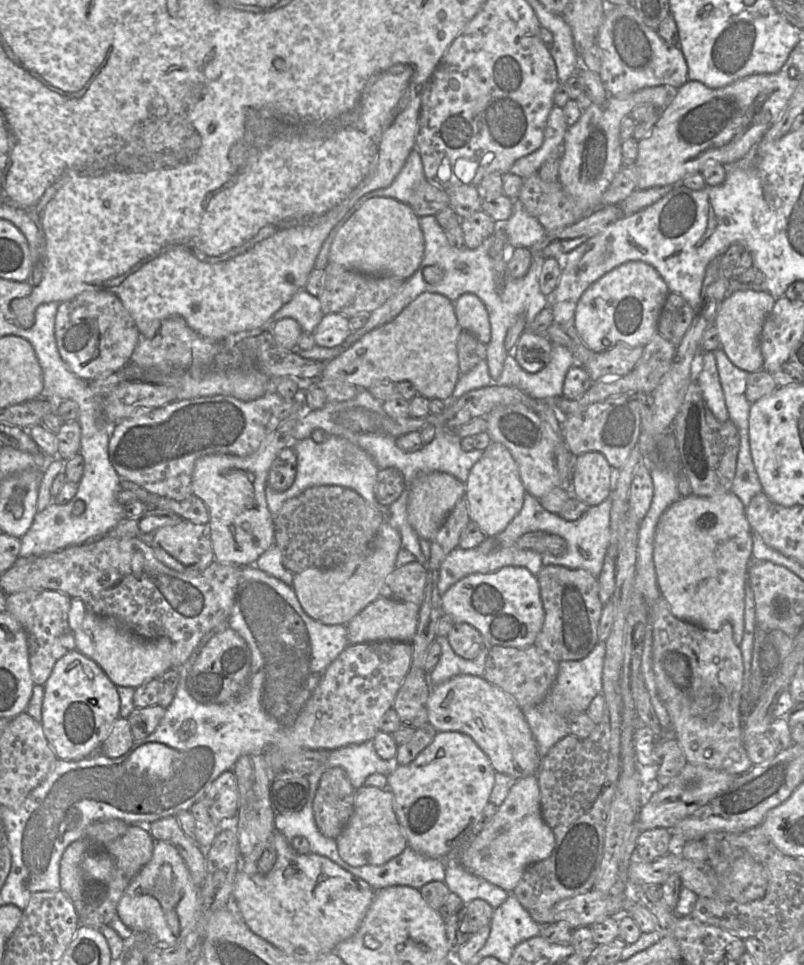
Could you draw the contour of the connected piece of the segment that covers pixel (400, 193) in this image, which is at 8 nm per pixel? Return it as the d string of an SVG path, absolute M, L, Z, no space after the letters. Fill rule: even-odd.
M413 148L392 184L386 188L377 189L362 196L344 218L353 215L364 202L374 197L392 197L408 204L415 190L424 179L426 177L420 153L416 148Z

